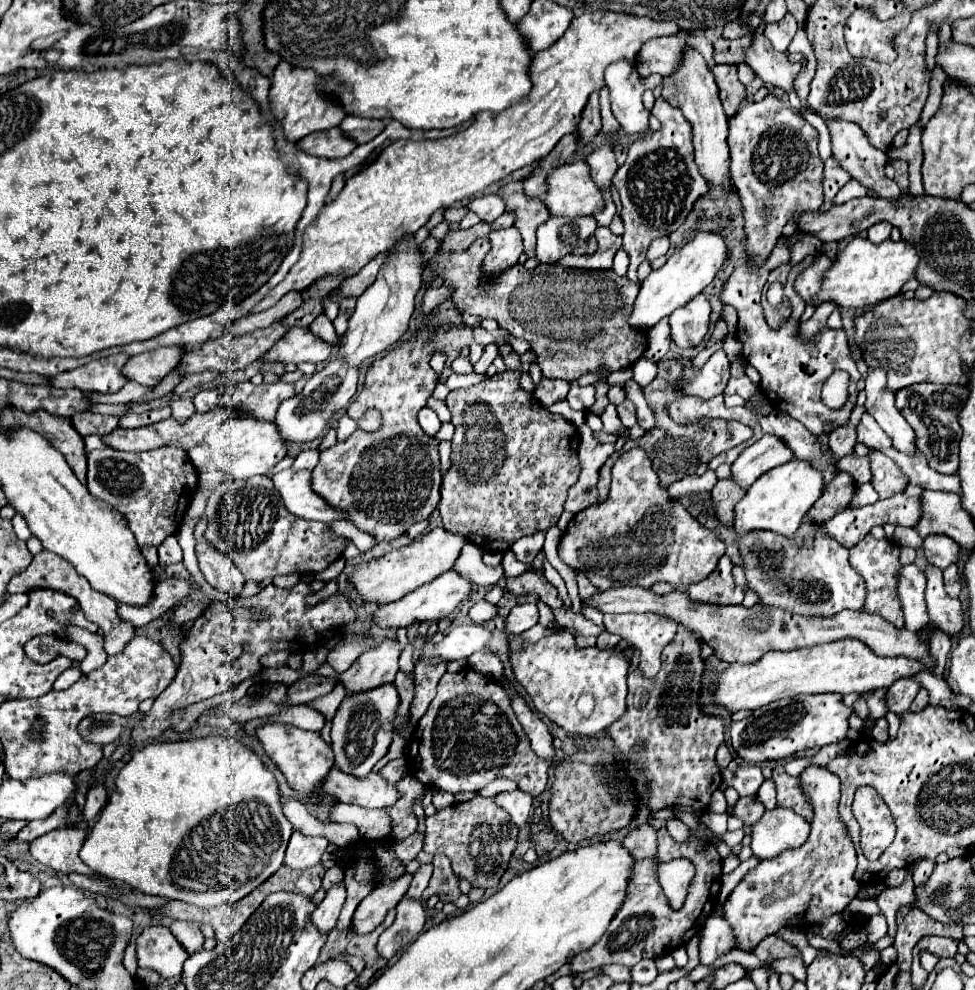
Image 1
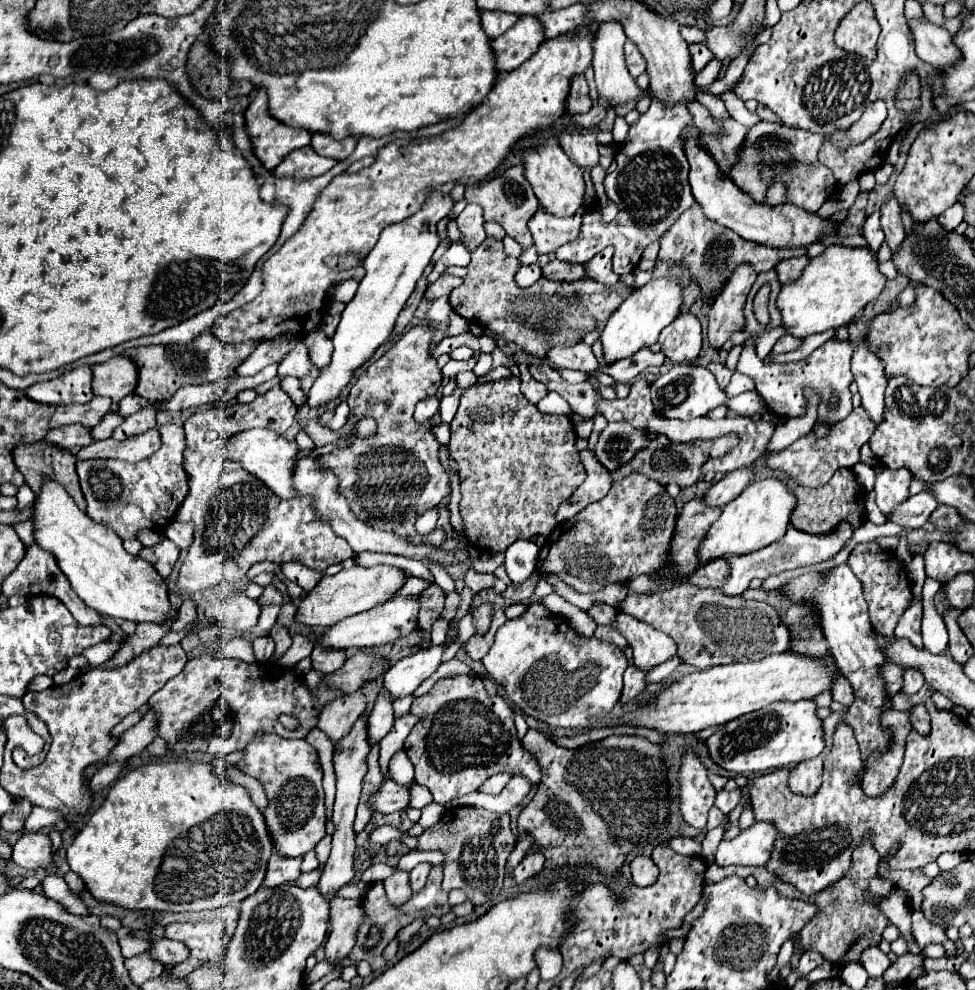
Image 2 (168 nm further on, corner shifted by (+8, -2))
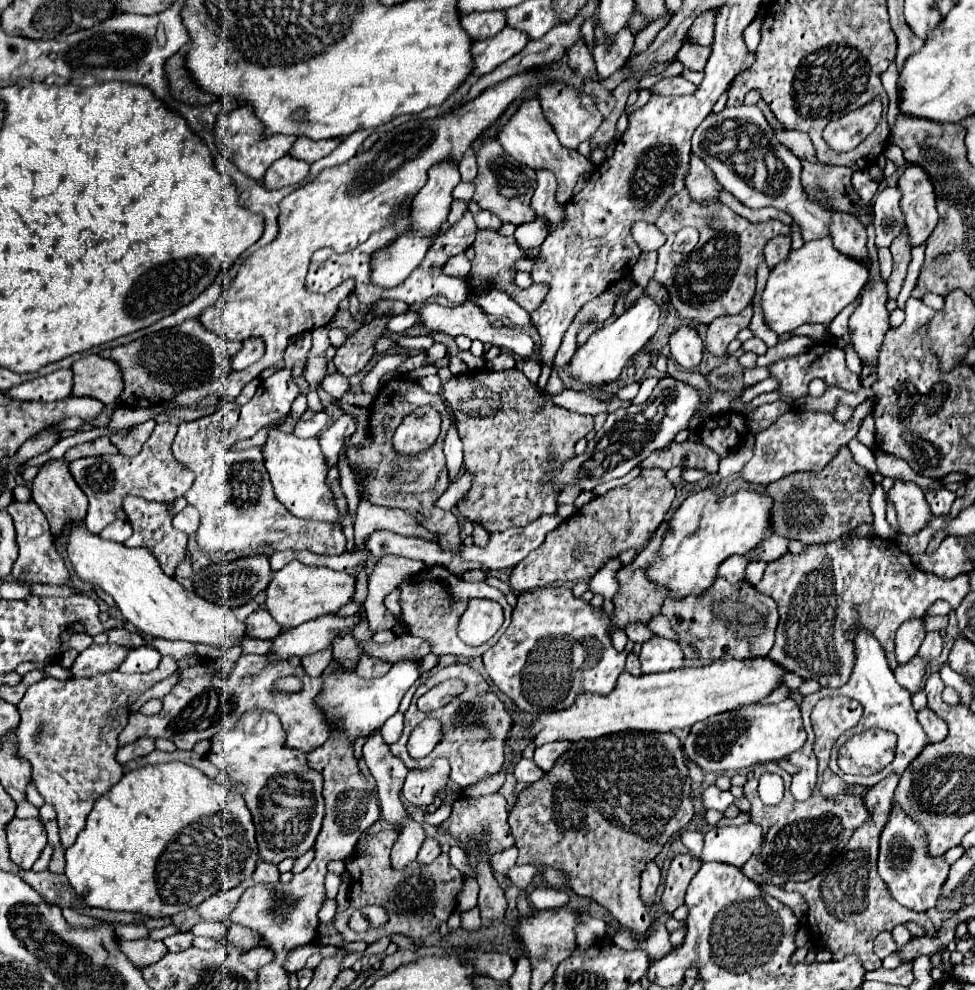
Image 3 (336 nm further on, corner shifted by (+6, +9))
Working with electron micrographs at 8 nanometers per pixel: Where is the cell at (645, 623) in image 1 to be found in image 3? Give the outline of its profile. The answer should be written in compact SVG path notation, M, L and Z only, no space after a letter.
M654 634L650 640L642 644L642 650L638 656L640 656L644 674L676 670L684 664L684 656L682 656L678 642L662 638L658 634Z

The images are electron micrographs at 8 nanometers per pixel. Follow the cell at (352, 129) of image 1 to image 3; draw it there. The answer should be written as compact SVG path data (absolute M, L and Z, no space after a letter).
M300 136L294 146L290 148L290 154L300 160L310 160L316 162L318 158L328 156L336 146L340 146L340 138L330 138L330 140L310 140L306 136Z

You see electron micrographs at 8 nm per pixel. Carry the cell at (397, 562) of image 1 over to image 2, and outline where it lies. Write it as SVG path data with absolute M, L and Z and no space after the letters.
M354 565L352 569L342 569L336 575L324 575L322 581L302 597L294 621L306 627L330 627L344 617L368 611L380 603L386 603L406 581L406 573L398 567L388 567L388 565L378 565L378 567L360 567Z

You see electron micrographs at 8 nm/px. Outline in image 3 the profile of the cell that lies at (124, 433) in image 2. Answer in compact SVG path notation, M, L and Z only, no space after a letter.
M146 420L142 424L136 424L132 426L124 436L122 434L112 434L110 440L118 446L118 450L122 454L134 454L138 452L138 448L142 448L142 444L148 440L150 432L154 430L156 426L156 420Z

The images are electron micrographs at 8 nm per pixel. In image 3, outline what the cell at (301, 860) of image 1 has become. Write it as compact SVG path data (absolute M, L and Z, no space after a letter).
M260 860L258 862L258 868L254 870L254 882L258 884L258 882L278 882L278 880L280 880L278 866Z

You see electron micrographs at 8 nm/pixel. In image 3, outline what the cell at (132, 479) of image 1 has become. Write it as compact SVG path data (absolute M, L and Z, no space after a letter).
M172 422L156 424L152 436L142 446L140 454L124 456L124 454L104 454L104 456L88 456L70 462L70 472L78 486L86 492L90 500L90 508L86 514L86 528L90 532L102 532L108 524L116 520L116 512L122 510L122 500L126 496L140 496L150 502L168 504L176 498L184 496L186 490L194 482L194 472L188 470L172 456L172 442L178 432L178 426Z

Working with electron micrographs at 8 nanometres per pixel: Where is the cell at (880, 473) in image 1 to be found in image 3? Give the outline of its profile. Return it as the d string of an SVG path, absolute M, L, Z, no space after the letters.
M894 480L894 486L888 490L888 500L894 504L898 512L900 532L914 534L924 528L924 524L932 518L930 508L924 500L924 492L914 482Z

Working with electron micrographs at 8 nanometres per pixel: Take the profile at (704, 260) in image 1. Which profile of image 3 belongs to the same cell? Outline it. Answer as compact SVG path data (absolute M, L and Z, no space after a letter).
M642 294L612 324L606 324L602 330L598 330L594 336L590 336L588 342L580 350L576 350L576 354L570 360L568 372L572 376L580 378L588 386L602 386L606 382L618 380L624 364L636 352L640 352L644 348L644 344L650 342L650 338L656 334L656 330L660 326L660 314L662 314L662 308L658 306L658 302L654 302L652 296Z

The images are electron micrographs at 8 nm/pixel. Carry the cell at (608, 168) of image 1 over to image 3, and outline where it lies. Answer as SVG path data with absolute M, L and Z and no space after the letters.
M562 82L542 84L538 88L538 98L540 98L540 104L542 104L546 120L552 124L560 144L566 146L566 148L576 150L584 140L592 140L592 136L596 134L596 130L602 124L602 114L598 112L594 100L588 94L574 90L572 86L566 86Z

